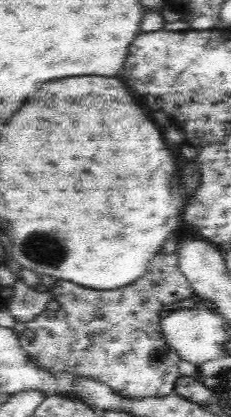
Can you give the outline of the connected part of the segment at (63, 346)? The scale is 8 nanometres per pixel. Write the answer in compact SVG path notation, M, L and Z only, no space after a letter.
M158 253L141 278L121 288L99 290L57 280L49 289L60 308L37 315L19 334L21 348L37 367L91 377L127 397L164 397L174 392L179 356L168 351L160 322L172 307L197 298L178 267L177 253Z

